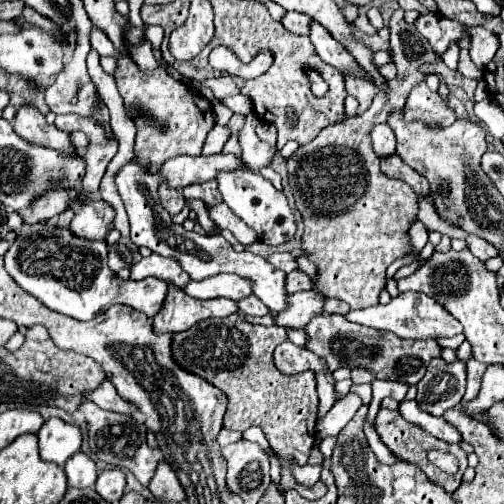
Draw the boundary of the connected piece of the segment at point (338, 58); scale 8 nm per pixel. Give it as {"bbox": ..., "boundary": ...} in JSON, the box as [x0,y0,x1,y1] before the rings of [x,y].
{"bbox":[310,22,368,76],"boundary":[[[310,22],[310,40],[316,46],[318,56],[328,62],[330,66],[338,68],[342,74],[350,74],[350,72],[358,72],[362,76],[368,76],[350,54],[346,54],[344,46],[340,42],[336,42],[334,38],[330,38],[328,30],[324,26],[318,26],[318,22]]]}

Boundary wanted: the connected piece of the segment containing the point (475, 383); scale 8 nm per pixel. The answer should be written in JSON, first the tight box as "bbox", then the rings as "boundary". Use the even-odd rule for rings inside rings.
{"bbox":[461,358,486,407],"boundary":[[[470,358],[466,362],[467,381],[466,392],[461,400],[461,405],[464,407],[468,402],[476,398],[478,390],[480,390],[480,382],[482,382],[482,374],[486,372],[486,366],[474,358]]]}

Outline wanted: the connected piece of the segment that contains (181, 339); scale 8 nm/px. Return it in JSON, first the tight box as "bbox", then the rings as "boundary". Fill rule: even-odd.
{"bbox":[172,314,327,500],"boundary":[[[232,314],[218,320],[202,320],[190,330],[172,336],[172,358],[182,370],[192,372],[228,396],[228,410],[224,426],[228,430],[244,432],[250,426],[260,426],[270,442],[270,448],[280,456],[282,492],[296,490],[308,500],[318,500],[327,492],[326,485],[318,481],[313,486],[297,483],[289,469],[290,462],[306,464],[310,448],[315,441],[317,421],[317,382],[314,372],[286,376],[276,370],[272,352],[287,340],[286,329],[280,326],[260,326],[244,320],[242,314]]]}

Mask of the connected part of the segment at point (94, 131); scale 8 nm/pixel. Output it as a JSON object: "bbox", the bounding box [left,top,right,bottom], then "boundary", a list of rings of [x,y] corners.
{"bbox":[54,114,118,197],"boundary":[[[76,114],[56,116],[54,126],[64,130],[64,132],[80,130],[80,132],[84,132],[90,138],[88,152],[84,154],[86,175],[82,181],[81,191],[90,197],[97,197],[101,179],[104,176],[104,172],[106,172],[106,166],[108,166],[108,162],[114,158],[114,154],[118,150],[118,142],[116,140],[108,140],[104,136],[104,130],[98,124],[94,124],[90,118],[78,118]]]}

